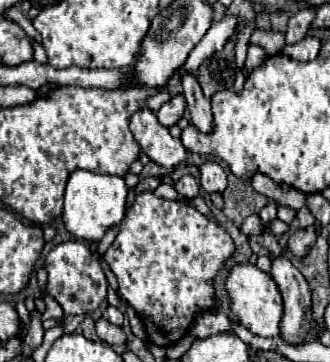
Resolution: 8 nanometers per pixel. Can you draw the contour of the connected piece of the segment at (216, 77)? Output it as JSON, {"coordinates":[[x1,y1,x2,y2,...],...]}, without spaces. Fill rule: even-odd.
{"coordinates":[[228,40,226,46,216,52,204,66,200,66,196,78,202,86,206,98,212,98,220,90,228,90,234,86,236,80,236,64,234,64,234,40]]}

